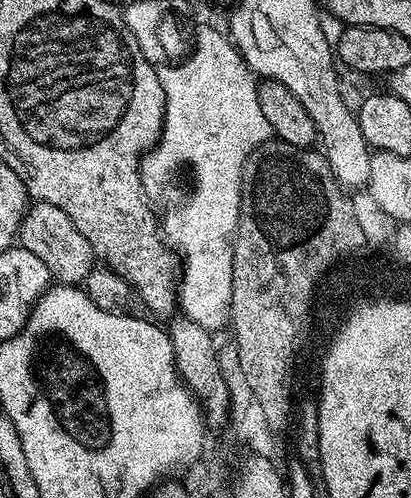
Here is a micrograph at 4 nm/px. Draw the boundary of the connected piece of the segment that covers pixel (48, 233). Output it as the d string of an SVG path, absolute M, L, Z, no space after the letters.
M33 200L29 204L20 221L18 245L38 255L38 259L46 263L51 280L62 285L83 286L90 271L98 265L98 258L86 240L86 235L82 235L82 231L74 227L74 219L70 219L66 211L54 207L54 203Z

